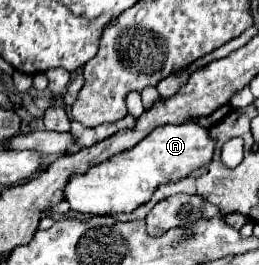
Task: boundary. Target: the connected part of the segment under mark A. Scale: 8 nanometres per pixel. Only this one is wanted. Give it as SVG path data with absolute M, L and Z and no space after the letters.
M198 123L156 127L146 139L142 139L126 153L118 153L102 161L84 175L74 175L64 189L64 199L76 213L130 213L138 205L150 201L158 185L180 181L182 177L188 177L190 173L210 165L214 145L216 143L212 141L208 129L200 127Z

